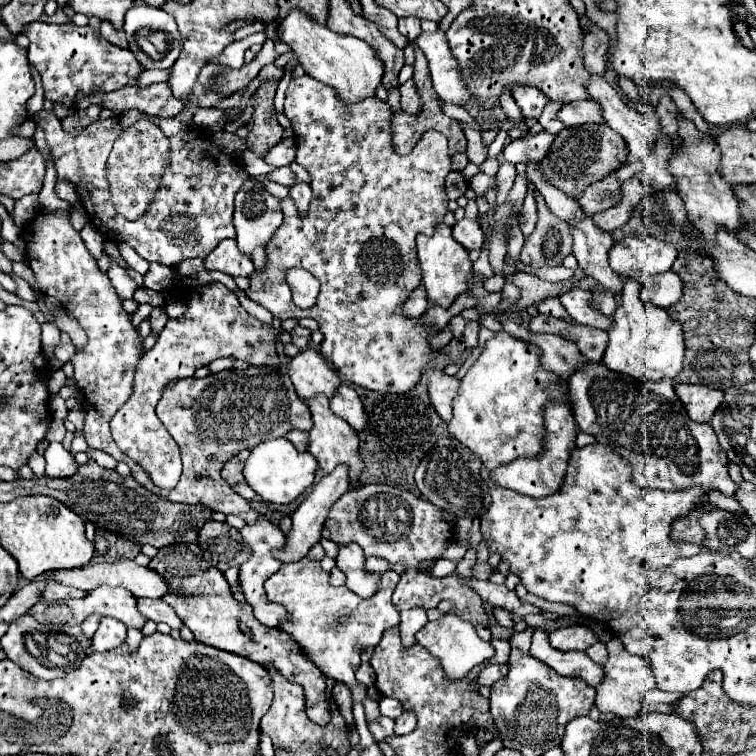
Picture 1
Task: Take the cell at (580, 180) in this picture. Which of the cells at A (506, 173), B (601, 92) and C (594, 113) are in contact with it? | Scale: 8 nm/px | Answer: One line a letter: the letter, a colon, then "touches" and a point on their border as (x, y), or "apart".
A: apart
B: touches (618, 134)
C: touches (585, 123)

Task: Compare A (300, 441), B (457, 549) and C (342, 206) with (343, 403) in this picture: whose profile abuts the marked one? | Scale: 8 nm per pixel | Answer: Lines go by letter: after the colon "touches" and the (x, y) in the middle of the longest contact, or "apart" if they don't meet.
A: apart
B: apart
C: touches (349, 383)

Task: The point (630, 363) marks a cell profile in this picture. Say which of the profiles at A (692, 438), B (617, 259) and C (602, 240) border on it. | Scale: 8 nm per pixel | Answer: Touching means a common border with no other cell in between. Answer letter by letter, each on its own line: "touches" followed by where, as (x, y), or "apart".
A: touches (634, 377)
B: touches (631, 277)
C: touches (622, 285)

